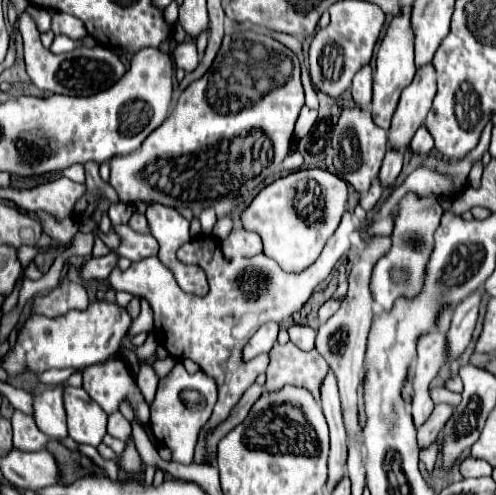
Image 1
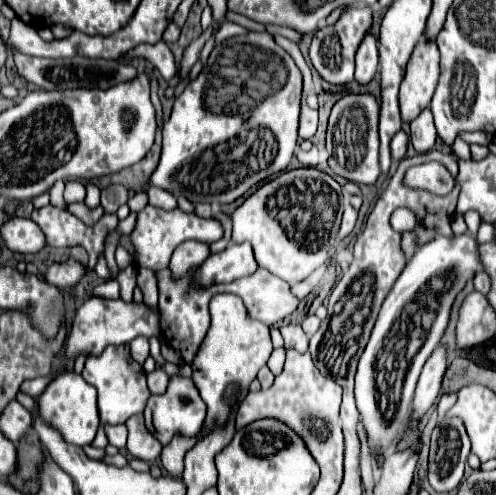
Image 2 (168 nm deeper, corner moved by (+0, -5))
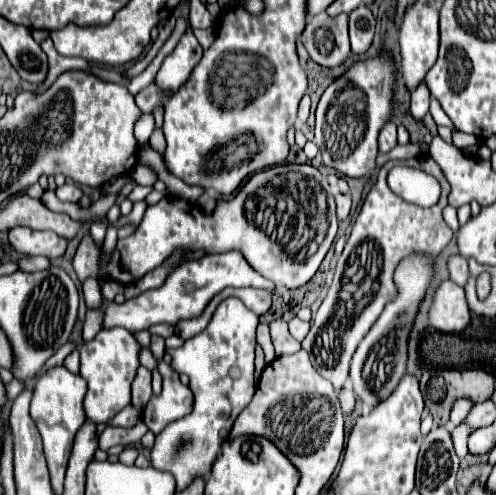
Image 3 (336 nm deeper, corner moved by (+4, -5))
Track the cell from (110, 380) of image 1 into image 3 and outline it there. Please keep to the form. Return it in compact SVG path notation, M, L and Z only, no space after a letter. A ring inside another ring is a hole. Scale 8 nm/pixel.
M103 328L91 342L81 346L81 376L87 380L87 396L83 402L86 417L96 424L105 424L119 410L131 404L131 382L139 368L141 344L125 328Z

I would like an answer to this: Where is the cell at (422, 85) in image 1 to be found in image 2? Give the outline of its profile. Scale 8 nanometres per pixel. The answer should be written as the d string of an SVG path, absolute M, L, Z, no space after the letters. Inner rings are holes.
M421 38L417 48L413 50L413 56L409 60L409 66L407 66L407 72L405 72L405 78L401 82L401 90L399 90L399 106L401 106L403 122L409 124L425 108L429 108L433 94L435 94L435 88L437 88L437 82L439 82L439 50L437 50L437 44L435 42L425 44L425 38Z

